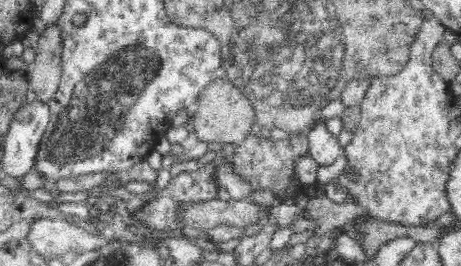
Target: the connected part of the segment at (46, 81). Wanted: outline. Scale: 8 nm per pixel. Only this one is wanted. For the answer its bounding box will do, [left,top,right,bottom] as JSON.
[29,21,63,103]

